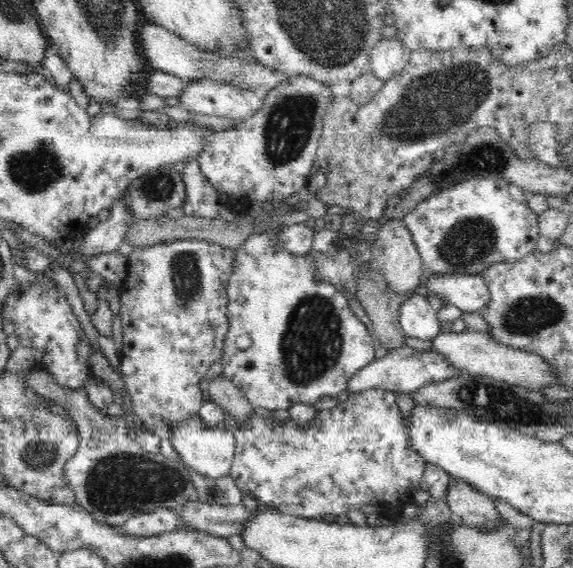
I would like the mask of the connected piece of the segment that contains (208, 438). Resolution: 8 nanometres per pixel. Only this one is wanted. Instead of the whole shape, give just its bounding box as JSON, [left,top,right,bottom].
[171,416,235,479]

